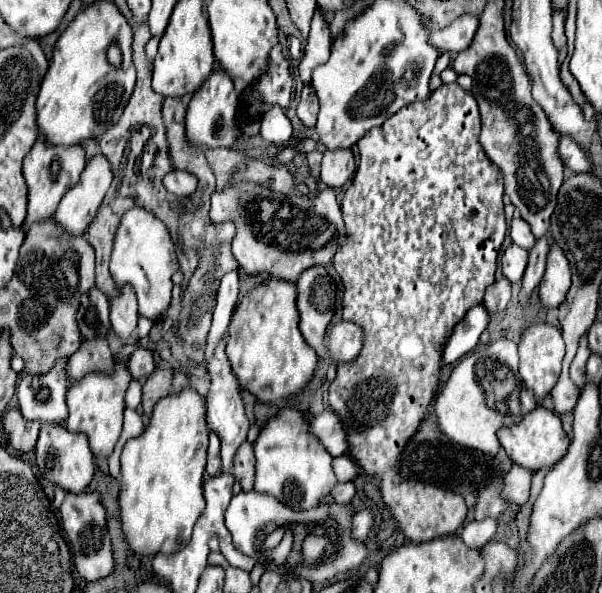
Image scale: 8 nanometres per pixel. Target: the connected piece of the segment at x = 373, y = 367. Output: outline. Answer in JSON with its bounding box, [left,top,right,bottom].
[328,84,506,542]

